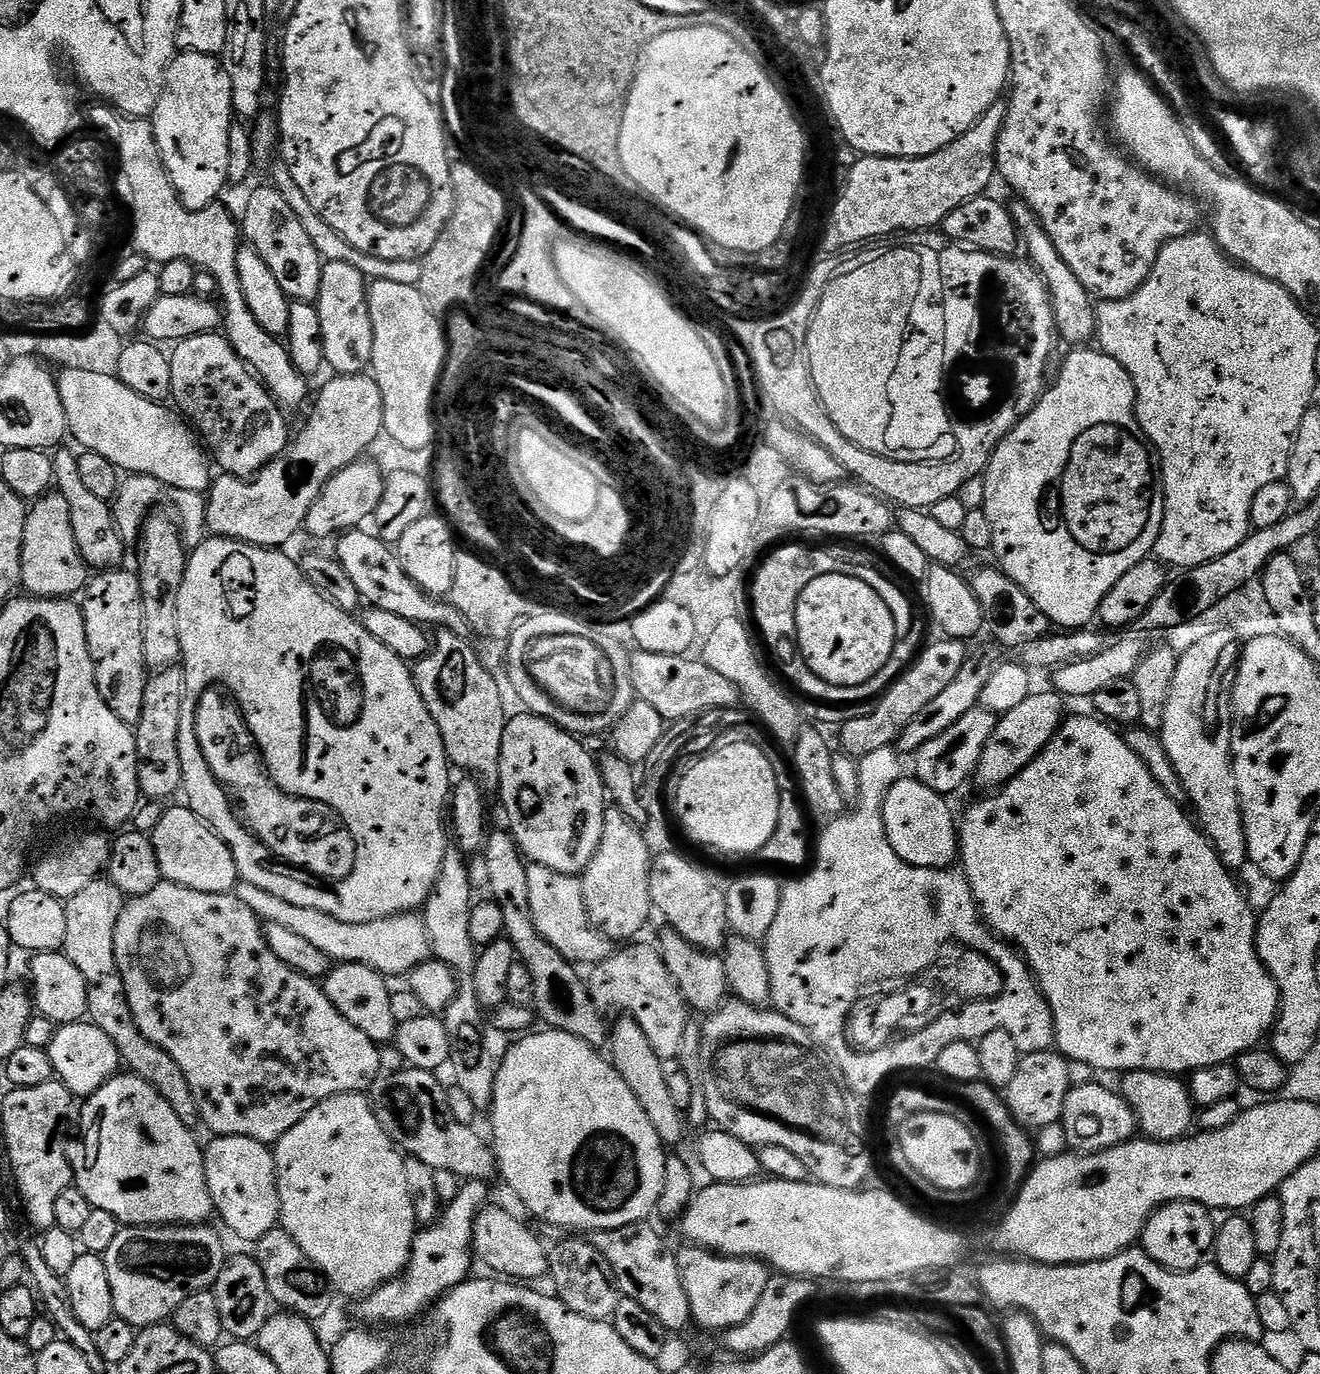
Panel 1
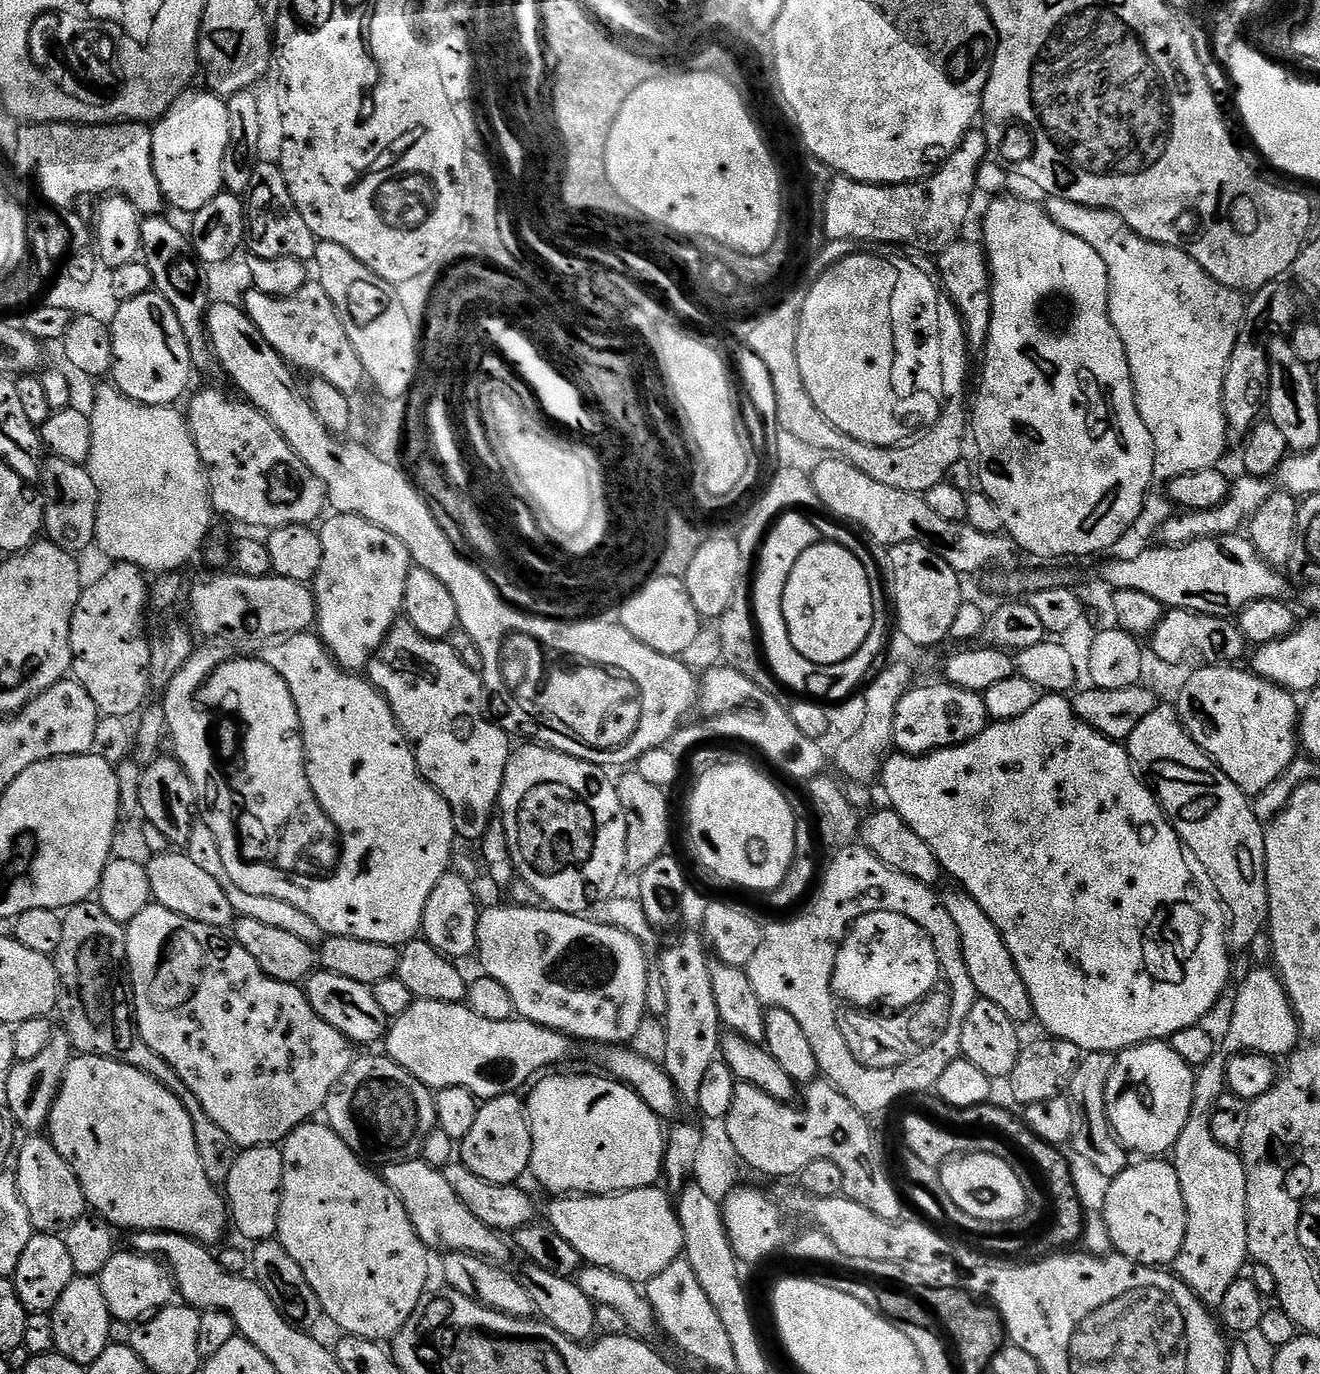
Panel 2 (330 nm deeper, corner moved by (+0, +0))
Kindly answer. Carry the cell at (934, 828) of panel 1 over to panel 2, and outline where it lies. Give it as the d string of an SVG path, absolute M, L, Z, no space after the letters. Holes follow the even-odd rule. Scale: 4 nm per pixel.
M955 891L943 893L942 899L946 914L950 914L950 918L954 918L954 926L958 926L962 958L970 974L970 982L974 982L977 997L986 1002L994 1002L994 1006L999 1006L1005 1012L1006 1018L1010 1018L1018 1026L1024 1026L1034 1016L1030 994L1026 990L1026 982L1022 982L1022 974L1018 974L1018 966L1014 966L1010 950L1006 950L1006 942L998 926L990 922L986 910L982 910L982 906L974 902L969 892Z

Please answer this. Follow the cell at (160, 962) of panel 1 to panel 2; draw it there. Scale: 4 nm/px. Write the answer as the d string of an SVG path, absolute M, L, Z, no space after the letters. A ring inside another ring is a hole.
M155 902L149 904L146 910L142 910L142 914L138 914L138 918L134 918L127 924L126 931L128 934L128 975L134 1001L134 1015L136 1027L144 1044L158 1053L171 1066L174 1074L178 1074L178 1078L186 1082L186 1090L190 1090L190 1094L194 1094L194 1098L202 1102L202 1110L210 1114L210 1122L222 1126L222 1130L230 1134L237 1149L261 1148L267 1144L279 1145L299 1124L309 1123L315 1117L312 1116L315 1112L323 1113L326 1098L330 1098L330 1090L334 1090L334 1086L338 1086L338 1078L342 1078L342 1074L350 1070L354 1059L354 1045L341 1032L334 1030L330 1022L314 1014L314 1006L310 1006L300 984L271 980L262 970L262 966L258 966L258 962L254 962L254 958L250 958L250 954L242 950L242 946L236 939L228 937L227 940L224 937L227 935L221 929L202 926L202 922L182 918L182 914L174 914L174 910L166 910L161 904Z

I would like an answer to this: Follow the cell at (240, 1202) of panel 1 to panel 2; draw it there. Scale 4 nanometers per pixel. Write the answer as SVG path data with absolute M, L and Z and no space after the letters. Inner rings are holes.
M267 1144L261 1148L245 1148L230 1169L226 1185L226 1199L230 1224L251 1242L271 1240L276 1236L280 1217L280 1195L284 1177L284 1154L279 1147Z

